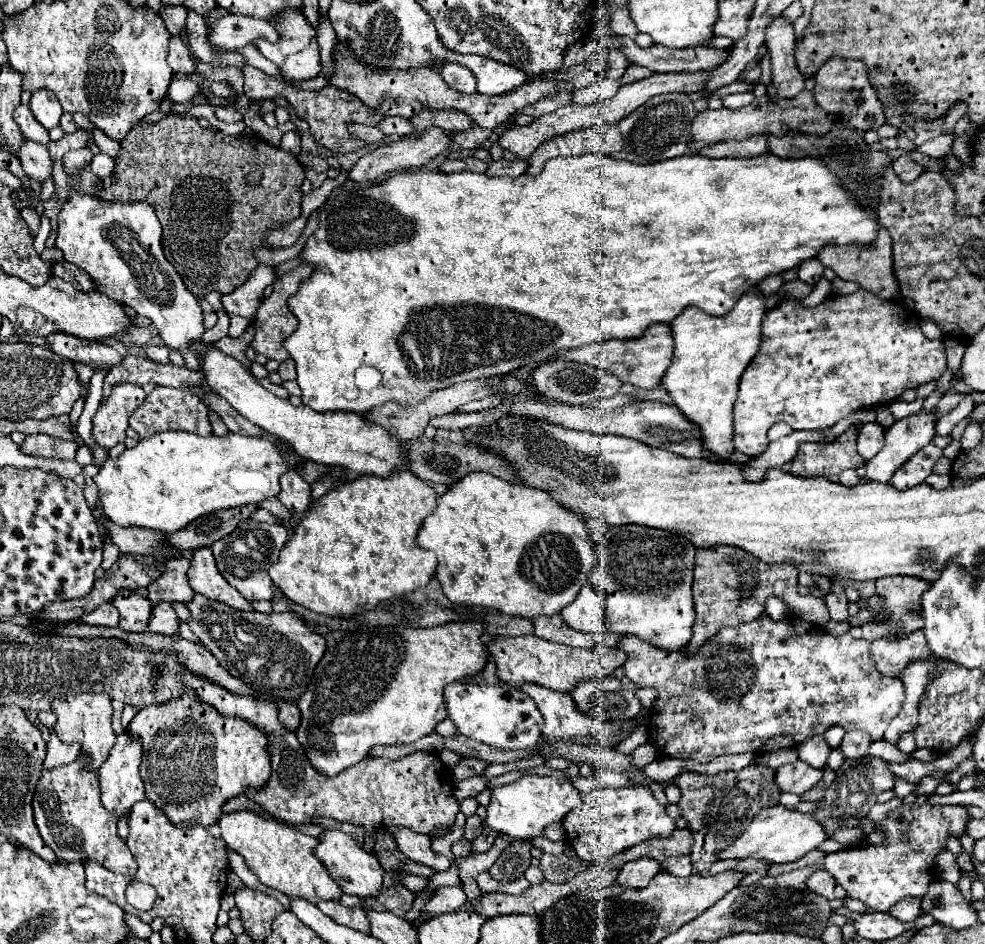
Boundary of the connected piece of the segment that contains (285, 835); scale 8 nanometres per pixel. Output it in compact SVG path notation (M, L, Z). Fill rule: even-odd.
M252 811L226 813L218 825L222 829L222 839L232 851L244 857L248 869L262 885L284 893L288 899L304 899L312 905L318 905L320 901L338 901L342 897L340 887L314 857L314 847L318 845L316 837L308 837L288 825L264 819Z

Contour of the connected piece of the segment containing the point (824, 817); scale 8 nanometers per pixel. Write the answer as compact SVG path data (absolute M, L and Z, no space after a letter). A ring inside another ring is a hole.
M864 757L860 761L844 761L842 767L836 771L834 783L824 793L820 805L812 813L814 819L826 829L828 839L832 839L836 829L842 827L856 827L858 823L848 823L848 819L862 819L876 803L876 795L886 789L894 787L894 775L888 769L888 763L876 757Z

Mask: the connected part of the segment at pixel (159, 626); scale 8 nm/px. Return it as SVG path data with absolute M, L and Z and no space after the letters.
M158 603L154 605L148 631L160 633L160 635L178 635L180 633L180 619L174 613L170 603Z

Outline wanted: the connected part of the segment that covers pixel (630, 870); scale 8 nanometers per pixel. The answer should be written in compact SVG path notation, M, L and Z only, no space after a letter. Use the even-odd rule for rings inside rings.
M636 859L636 861L630 861L626 863L618 877L616 877L616 883L622 885L622 887L632 887L632 889L644 889L648 887L648 883L652 881L652 877L660 871L658 863L652 861L652 859Z

